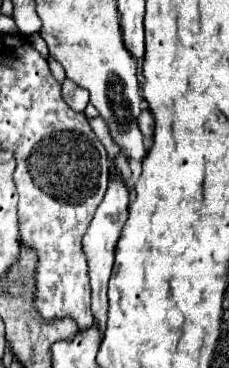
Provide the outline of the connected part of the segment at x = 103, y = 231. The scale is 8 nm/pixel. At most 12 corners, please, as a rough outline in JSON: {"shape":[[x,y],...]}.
{"shape":[[109,181],[85,237],[91,311],[107,329],[107,283],[129,187]]}

